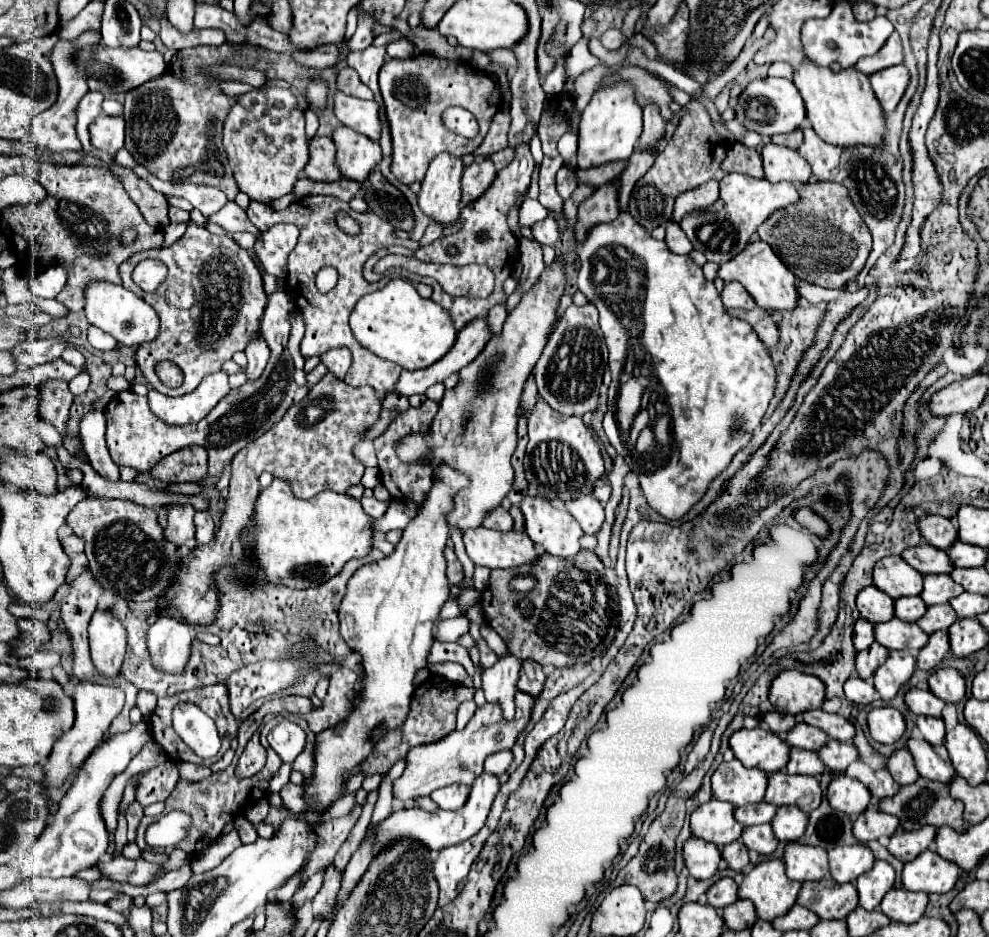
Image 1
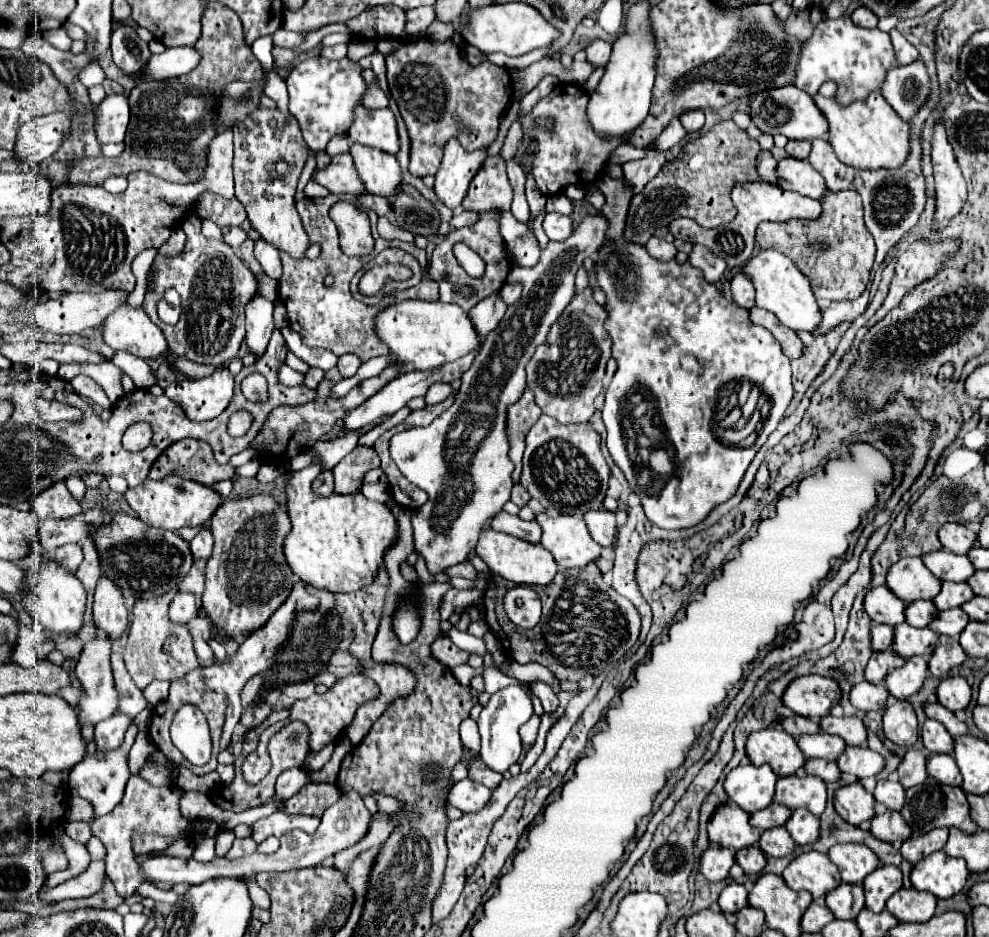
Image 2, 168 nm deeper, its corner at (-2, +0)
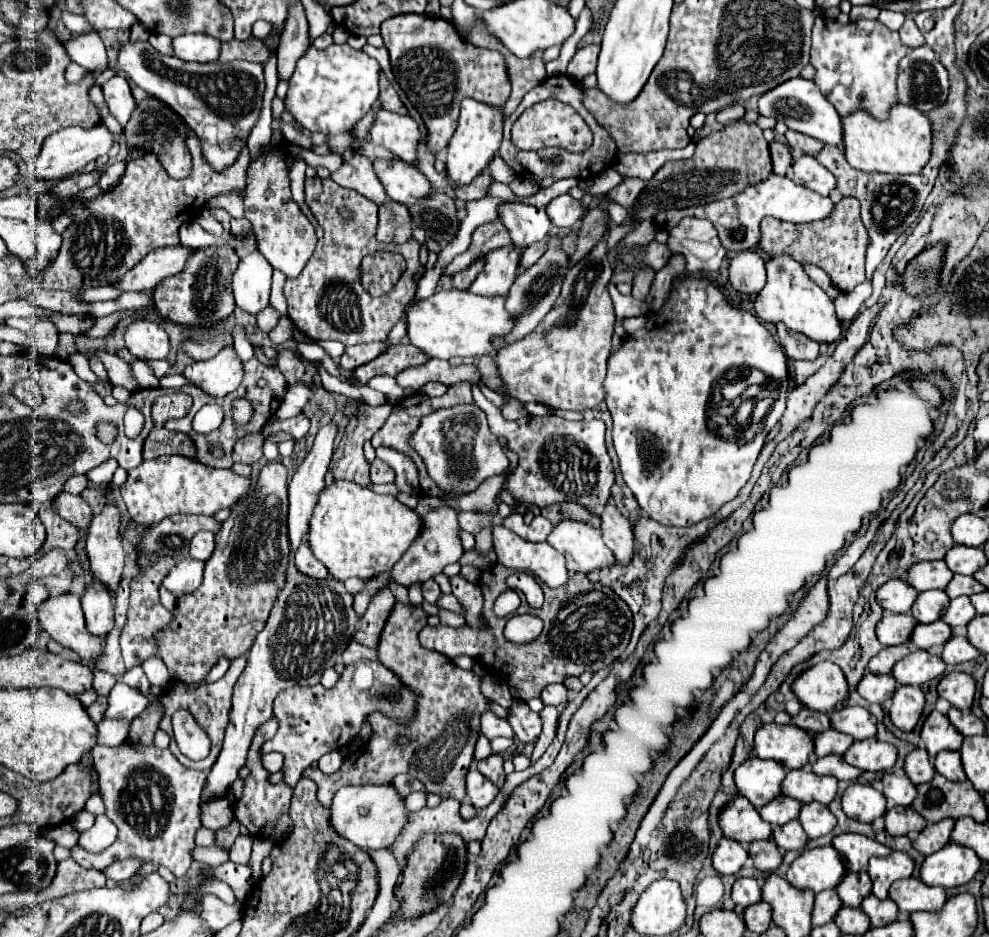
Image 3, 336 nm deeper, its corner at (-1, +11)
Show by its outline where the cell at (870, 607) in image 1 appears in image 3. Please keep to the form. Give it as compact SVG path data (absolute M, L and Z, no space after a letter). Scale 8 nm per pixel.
M890 579L876 593L878 603L890 613L910 613L916 597L918 591L902 579Z

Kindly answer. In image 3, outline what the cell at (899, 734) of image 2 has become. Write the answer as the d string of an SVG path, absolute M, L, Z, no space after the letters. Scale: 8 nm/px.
M898 687L890 707L890 719L900 731L912 731L924 711L924 691L920 687Z

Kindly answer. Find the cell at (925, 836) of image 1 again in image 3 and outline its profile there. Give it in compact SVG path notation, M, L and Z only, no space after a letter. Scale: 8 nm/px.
M942 819L938 823L928 825L914 841L914 849L918 849L922 855L930 855L938 849L942 849L950 841L950 833L954 829L954 819Z

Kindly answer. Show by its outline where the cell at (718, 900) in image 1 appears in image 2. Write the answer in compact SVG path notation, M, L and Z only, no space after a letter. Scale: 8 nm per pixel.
M731 882L723 888L723 892L719 894L719 906L721 910L727 914L727 912L737 912L741 910L743 906L747 906L747 890L743 884L737 884L737 882Z

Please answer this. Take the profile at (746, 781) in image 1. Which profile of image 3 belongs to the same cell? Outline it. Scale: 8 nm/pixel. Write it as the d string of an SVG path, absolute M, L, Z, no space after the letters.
M746 759L734 773L736 787L742 797L746 797L756 809L762 809L774 797L782 793L782 781L786 777L786 767L776 761Z

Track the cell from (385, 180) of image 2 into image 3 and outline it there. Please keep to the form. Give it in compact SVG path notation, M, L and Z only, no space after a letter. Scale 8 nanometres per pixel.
M374 161L376 175L384 185L388 197L402 205L414 205L434 191L428 177L420 173L414 165L402 161Z

